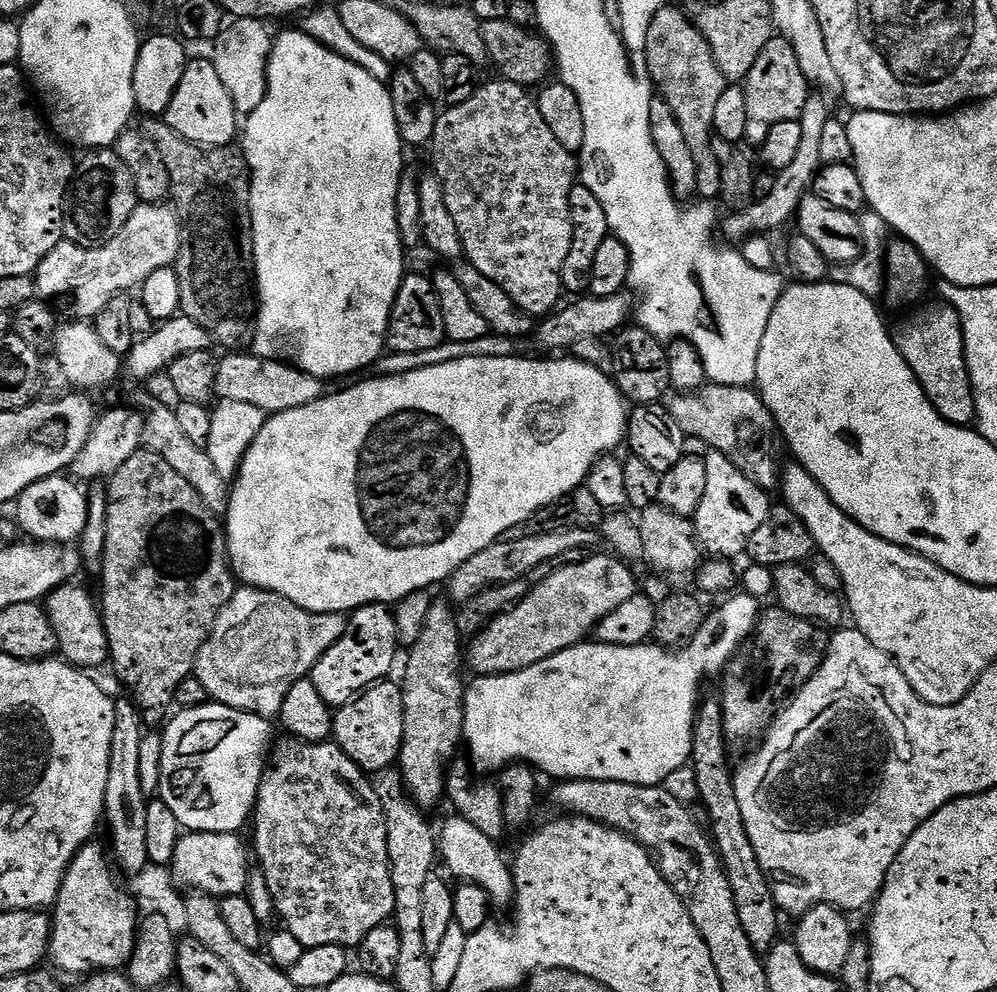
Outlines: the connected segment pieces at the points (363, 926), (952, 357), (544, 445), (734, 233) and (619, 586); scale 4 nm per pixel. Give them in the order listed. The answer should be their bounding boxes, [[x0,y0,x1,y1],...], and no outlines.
[[254,734,396,950],[891,303,976,426],[228,356,629,614],[722,96,832,245],[466,554,638,676]]

